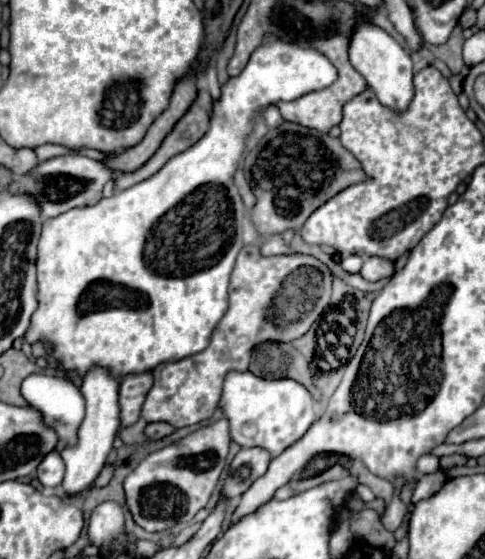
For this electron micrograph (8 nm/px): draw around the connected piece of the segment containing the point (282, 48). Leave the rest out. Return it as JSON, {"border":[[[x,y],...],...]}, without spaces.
{"border":[[[266,34],[262,46],[258,46],[254,50],[254,54],[250,56],[246,68],[236,78],[228,78],[228,82],[222,86],[222,94],[212,106],[210,126],[208,126],[206,134],[194,146],[190,146],[188,150],[184,150],[184,152],[176,154],[174,158],[170,158],[152,178],[142,180],[142,182],[134,184],[128,190],[116,192],[110,198],[102,198],[94,206],[74,208],[74,210],[68,210],[66,214],[60,214],[60,216],[50,218],[50,220],[44,222],[42,236],[40,236],[40,242],[38,242],[38,260],[36,260],[36,266],[38,266],[38,310],[32,316],[32,324],[30,324],[28,332],[24,334],[24,338],[30,344],[36,342],[36,340],[50,342],[54,346],[52,356],[64,366],[64,370],[78,370],[82,376],[92,366],[106,366],[106,368],[112,370],[114,376],[126,376],[126,374],[132,374],[132,372],[154,370],[158,364],[182,360],[182,358],[188,358],[192,354],[202,352],[210,342],[212,330],[216,328],[216,324],[220,322],[220,318],[224,316],[224,312],[228,308],[228,280],[230,280],[230,272],[234,268],[234,260],[236,260],[236,256],[242,248],[242,224],[244,224],[246,208],[242,204],[238,188],[234,186],[234,172],[238,170],[242,152],[246,148],[246,140],[252,134],[254,120],[256,120],[256,116],[264,114],[264,110],[270,104],[276,104],[280,100],[290,102],[290,100],[296,100],[296,98],[308,94],[308,92],[322,90],[322,88],[330,86],[336,78],[338,78],[336,66],[324,54],[318,54],[318,50],[294,46],[292,42],[282,42],[278,36]]]}

